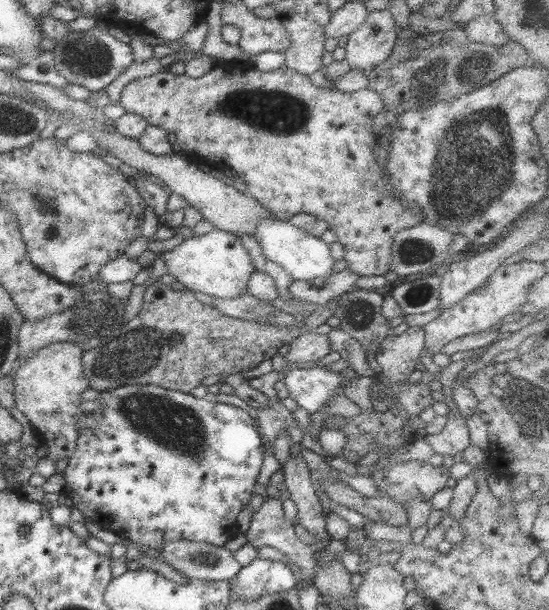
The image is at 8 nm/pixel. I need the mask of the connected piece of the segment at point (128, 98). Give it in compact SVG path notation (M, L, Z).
M224 63L222 67L212 68L208 70L208 73L196 79L184 74L176 75L166 70L138 78L122 87L121 92L116 95L115 103L122 106L125 113L135 113L142 116L148 126L163 128L172 139L175 151L207 164L218 161L222 165L228 165L230 169L235 171L237 178L246 184L246 194L252 197L266 212L269 212L275 220L288 221L297 214L307 214L324 221L328 229L336 234L336 242L344 248L345 270L350 271L350 273L356 273L356 275L384 275L388 273L392 235L422 223L421 216L417 215L417 213L421 213L419 210L413 206L408 206L405 202L400 202L393 195L391 186L383 177L382 167L376 164L372 155L372 148L377 143L370 131L370 125L373 123L373 117L383 108L383 103L381 97L367 87L355 92L343 93L336 89L318 88L310 82L307 75L296 73L284 65L271 72L263 72L256 68L244 69L239 65L232 67L232 65Z

